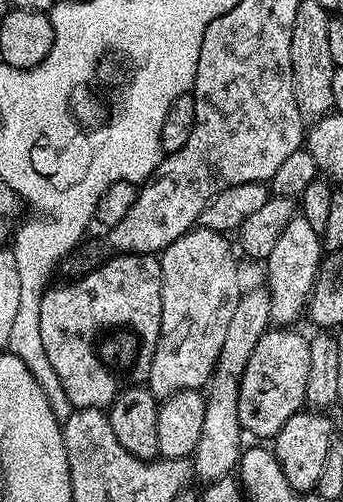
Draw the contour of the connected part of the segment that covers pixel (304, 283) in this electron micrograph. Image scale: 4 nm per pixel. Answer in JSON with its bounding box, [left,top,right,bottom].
[265,214,324,325]

